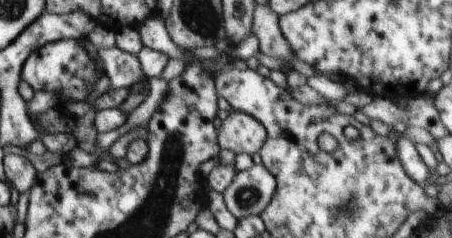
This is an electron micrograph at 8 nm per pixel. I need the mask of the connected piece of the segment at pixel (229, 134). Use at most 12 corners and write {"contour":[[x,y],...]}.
{"contour":[[232,111],[218,122],[220,150],[237,156],[259,153],[265,127]]}

